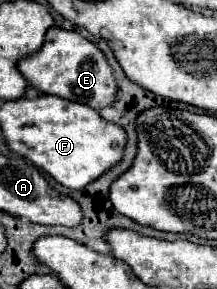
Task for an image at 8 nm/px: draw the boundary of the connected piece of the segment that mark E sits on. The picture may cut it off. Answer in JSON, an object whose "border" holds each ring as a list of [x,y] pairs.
{"border":[[[58,26],[46,32],[44,46],[36,54],[32,54],[32,58],[28,56],[20,60],[20,72],[40,92],[74,100],[94,110],[112,106],[118,92],[118,86],[112,76],[112,68],[108,66],[102,50],[90,40],[82,38],[78,32],[64,30]]]}

